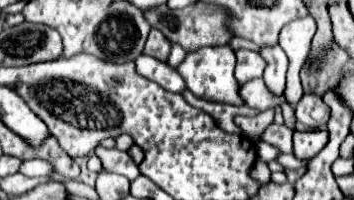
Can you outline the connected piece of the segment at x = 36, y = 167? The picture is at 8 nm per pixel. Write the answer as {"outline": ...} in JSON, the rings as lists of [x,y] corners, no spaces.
{"outline":[[[29,159],[21,163],[19,173],[23,173],[25,177],[45,177],[45,175],[55,173],[55,167],[43,159]]]}

